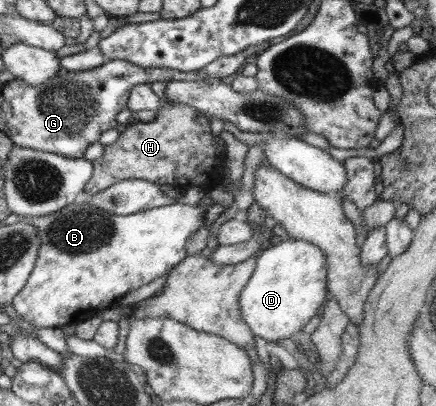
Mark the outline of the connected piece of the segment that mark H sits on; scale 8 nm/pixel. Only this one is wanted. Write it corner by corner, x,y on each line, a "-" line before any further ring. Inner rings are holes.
167,101
167,106
160,106
152,122
132,120
114,143
105,145
104,156
92,161
95,176
85,191
101,192
121,180
146,180
175,186
183,192
200,184
207,193
208,186
221,182
226,146
224,153
216,149
206,114
194,106

